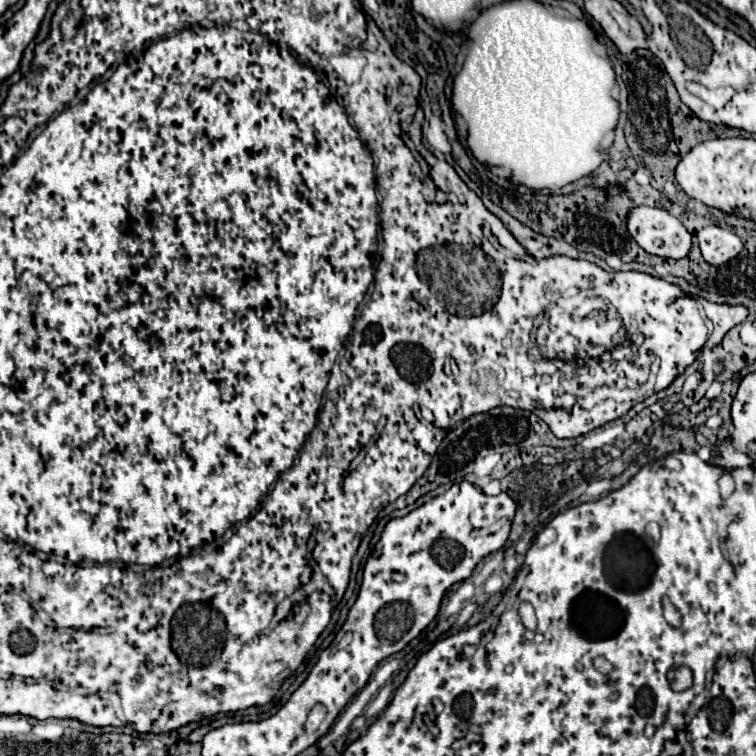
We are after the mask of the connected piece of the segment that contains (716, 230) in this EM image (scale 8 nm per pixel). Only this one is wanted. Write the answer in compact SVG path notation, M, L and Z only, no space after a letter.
M716 225L704 227L702 231L698 231L696 237L702 257L710 265L722 265L740 255L743 249L743 243L737 235Z

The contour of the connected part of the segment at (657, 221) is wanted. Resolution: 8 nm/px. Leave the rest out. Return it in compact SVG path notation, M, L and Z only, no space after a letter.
M638 205L630 209L628 231L644 251L658 257L682 259L692 245L692 235L686 227L674 215L658 207Z

